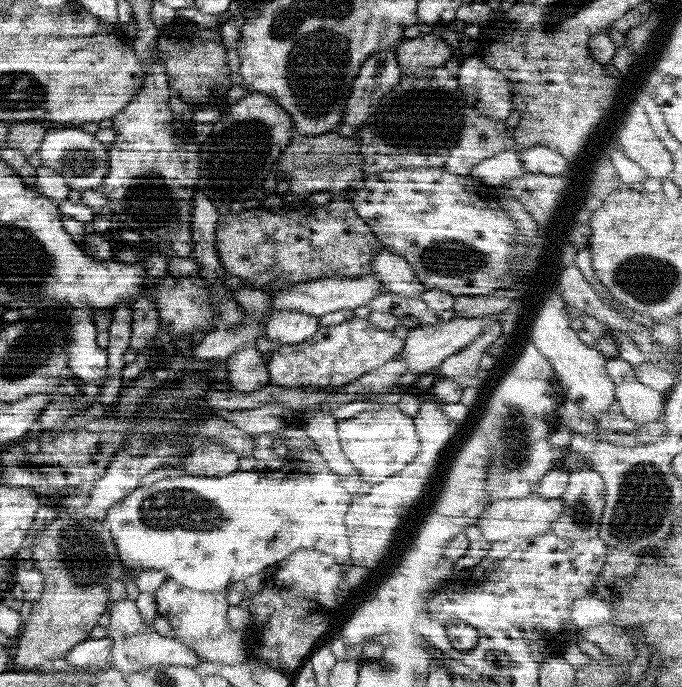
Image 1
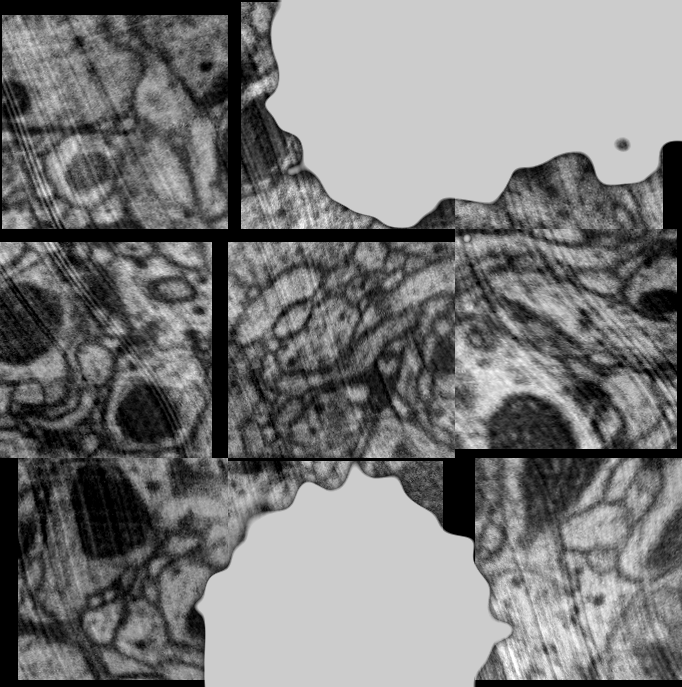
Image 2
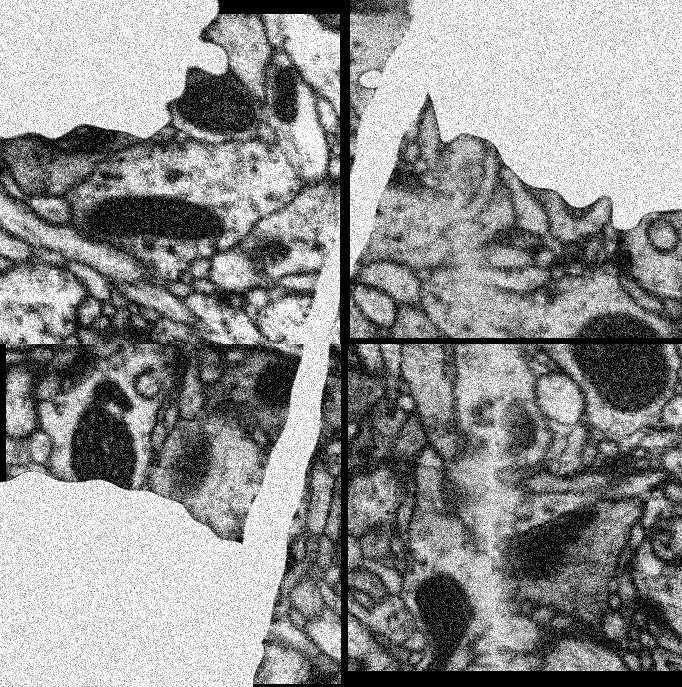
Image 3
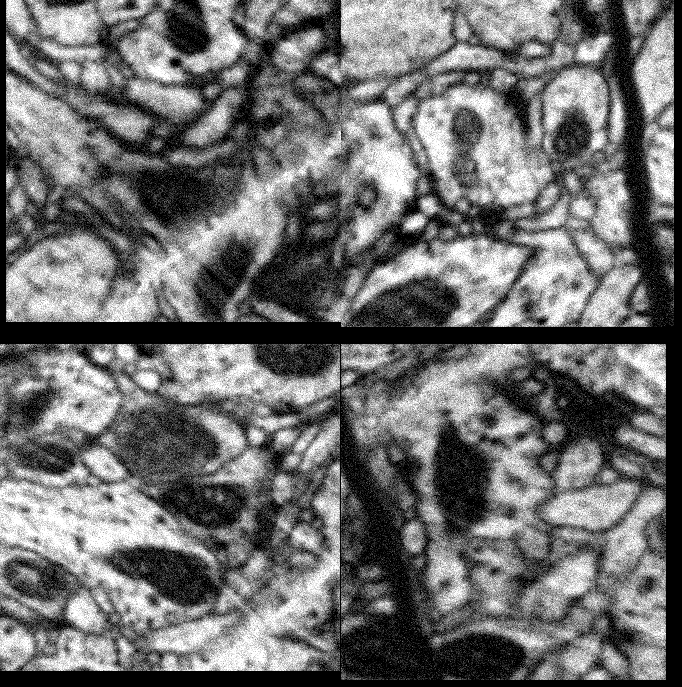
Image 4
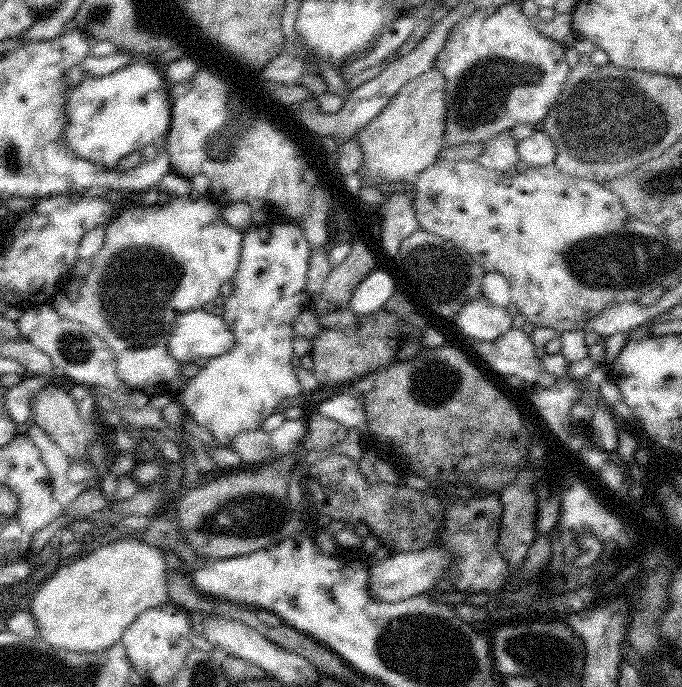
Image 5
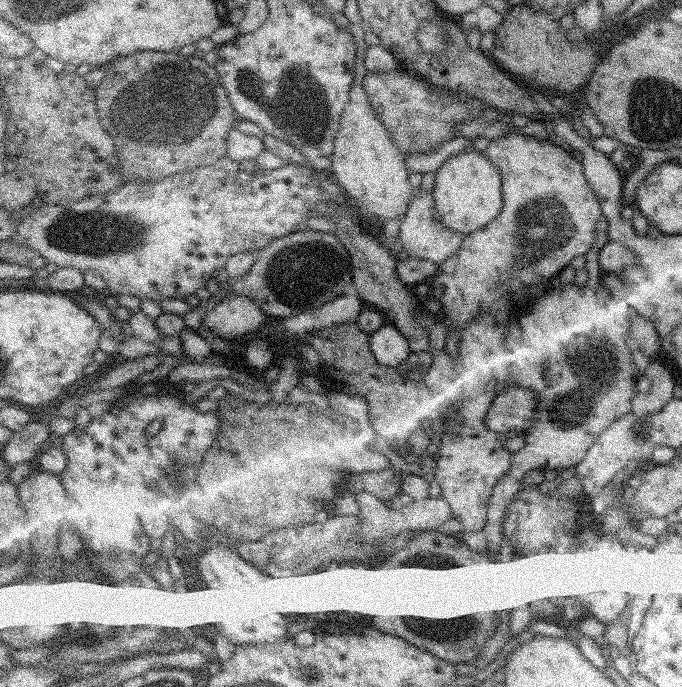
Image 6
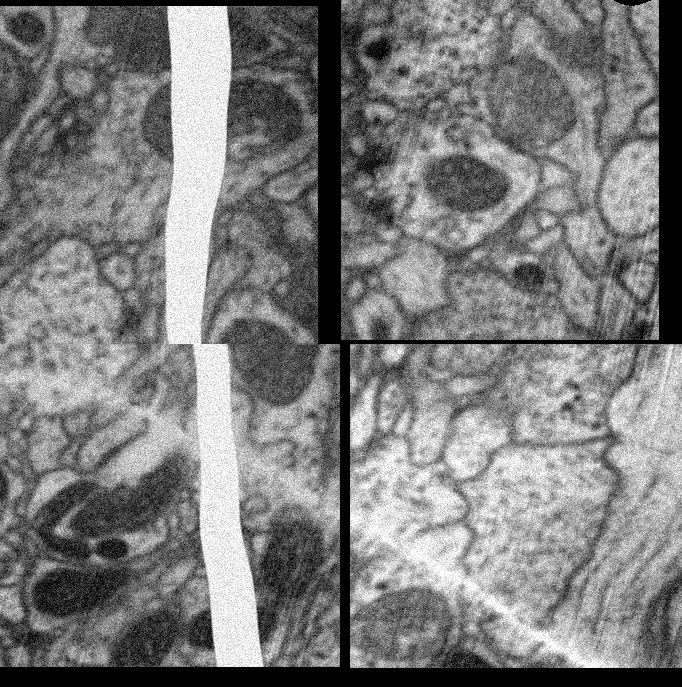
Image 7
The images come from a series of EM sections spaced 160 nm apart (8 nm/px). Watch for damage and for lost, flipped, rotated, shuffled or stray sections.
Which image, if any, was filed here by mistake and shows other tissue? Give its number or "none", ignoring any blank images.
7

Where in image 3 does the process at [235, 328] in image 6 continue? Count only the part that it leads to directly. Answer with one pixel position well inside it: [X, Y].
[232, 272]

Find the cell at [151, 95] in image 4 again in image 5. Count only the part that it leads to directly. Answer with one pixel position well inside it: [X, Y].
[254, 445]

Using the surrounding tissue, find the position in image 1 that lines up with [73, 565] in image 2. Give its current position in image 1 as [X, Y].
[67, 597]

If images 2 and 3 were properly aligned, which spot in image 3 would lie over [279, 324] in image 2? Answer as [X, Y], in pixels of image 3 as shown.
[395, 308]

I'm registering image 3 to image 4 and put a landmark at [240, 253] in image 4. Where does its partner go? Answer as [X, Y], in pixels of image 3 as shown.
[428, 589]

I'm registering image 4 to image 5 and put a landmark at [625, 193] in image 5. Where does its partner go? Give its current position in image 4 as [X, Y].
[189, 511]

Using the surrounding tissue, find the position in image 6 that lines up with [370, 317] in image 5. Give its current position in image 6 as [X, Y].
[382, 373]

